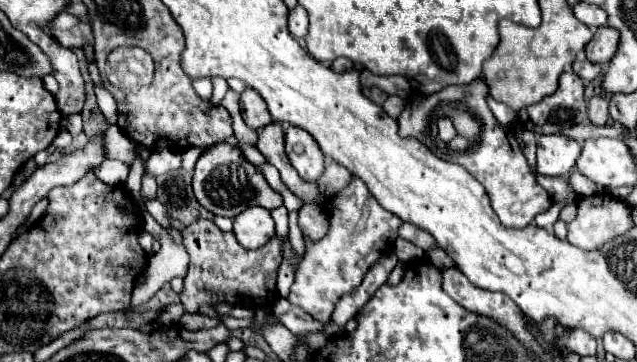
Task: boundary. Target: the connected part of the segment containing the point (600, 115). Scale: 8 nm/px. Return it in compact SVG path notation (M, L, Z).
M596 95L588 103L588 119L592 125L604 125L608 121L608 99Z

